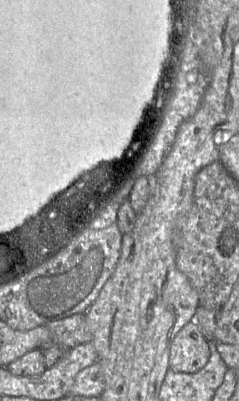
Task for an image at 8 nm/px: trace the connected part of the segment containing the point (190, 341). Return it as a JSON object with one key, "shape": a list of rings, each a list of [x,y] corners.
{"shape":[[[195,321],[176,335],[170,348],[169,368],[176,372],[196,373],[206,366],[211,355],[209,342]]]}

